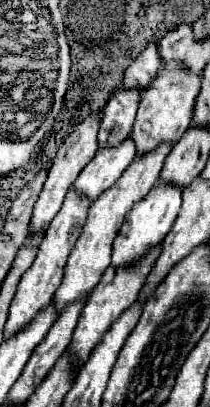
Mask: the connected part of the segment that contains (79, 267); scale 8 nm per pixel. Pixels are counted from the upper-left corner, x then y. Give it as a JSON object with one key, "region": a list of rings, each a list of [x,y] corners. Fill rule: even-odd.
{"region":[[[162,143],[156,149],[144,153],[142,157],[136,155],[132,165],[128,165],[128,169],[122,173],[122,177],[116,181],[116,185],[112,185],[108,191],[104,191],[90,207],[88,211],[88,219],[86,225],[68,257],[68,265],[66,265],[66,273],[64,273],[64,281],[60,285],[60,289],[56,291],[56,309],[62,311],[68,303],[76,301],[78,297],[88,295],[100,281],[102,273],[106,271],[106,267],[110,265],[110,255],[112,255],[112,241],[120,229],[120,225],[124,223],[126,213],[132,209],[132,205],[140,199],[144,199],[148,195],[148,191],[152,189],[152,185],[156,183],[156,179],[160,177],[160,169],[164,165],[166,155],[170,153],[172,145],[170,143]]]}

